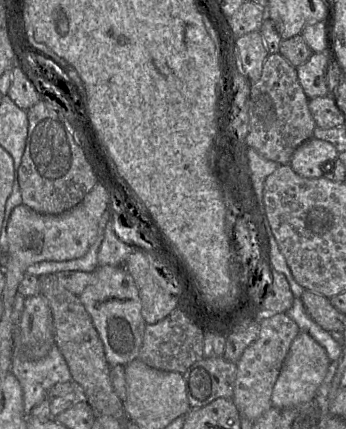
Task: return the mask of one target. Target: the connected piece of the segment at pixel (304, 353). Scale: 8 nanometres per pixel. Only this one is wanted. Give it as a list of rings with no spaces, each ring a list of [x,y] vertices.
[[[300,331],[291,343],[273,387],[272,406],[281,411],[313,401],[330,363],[326,350],[307,332]]]

